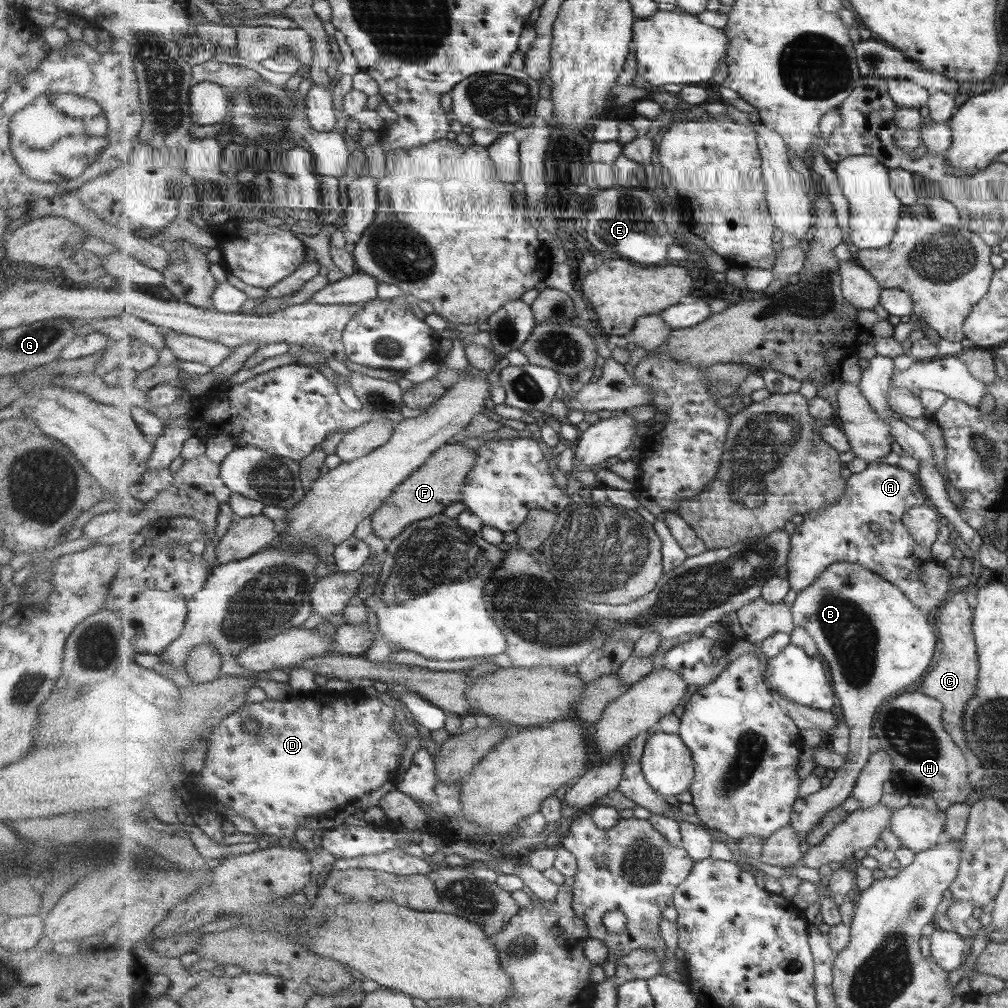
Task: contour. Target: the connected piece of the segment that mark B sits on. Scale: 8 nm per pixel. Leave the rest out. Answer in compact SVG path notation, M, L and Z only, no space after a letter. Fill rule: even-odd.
M838 562L828 566L810 587L797 593L792 609L795 624L812 637L818 648L818 654L829 664L836 696L843 708L845 721L850 726L851 739L847 762L835 772L831 783L824 789L820 788L809 796L798 799L794 804L790 823L797 828L800 839L806 839L808 832L811 832L825 813L829 809L839 807L841 802L845 802L853 792L859 775L867 767L872 756L869 740L874 736L872 724L878 708L888 699L901 695L899 692L905 690L909 684L923 679L925 670L933 658L935 634L929 622L925 620L926 614L913 604L897 585L862 564Z

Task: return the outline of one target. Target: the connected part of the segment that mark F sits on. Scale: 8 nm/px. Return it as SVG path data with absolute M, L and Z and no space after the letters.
M460 443L439 447L403 484L395 487L393 494L372 514L371 527L375 536L385 543L397 538L410 524L445 512L447 506L461 502L462 486L477 462L477 449L463 447Z

